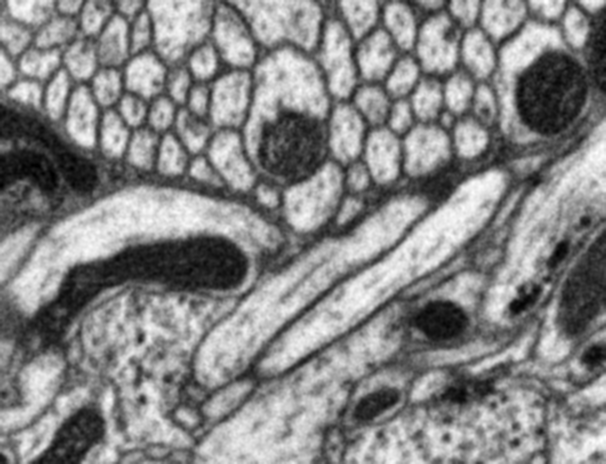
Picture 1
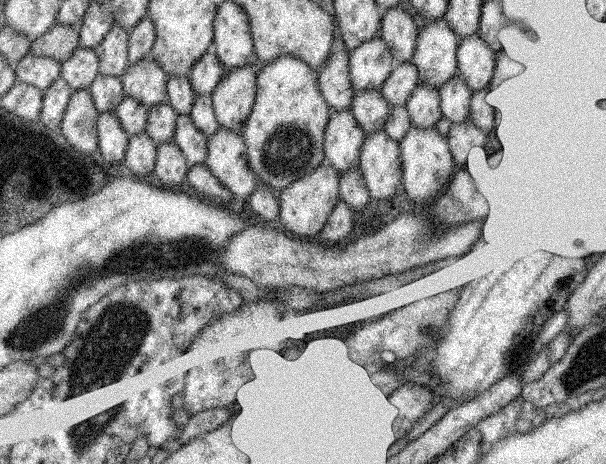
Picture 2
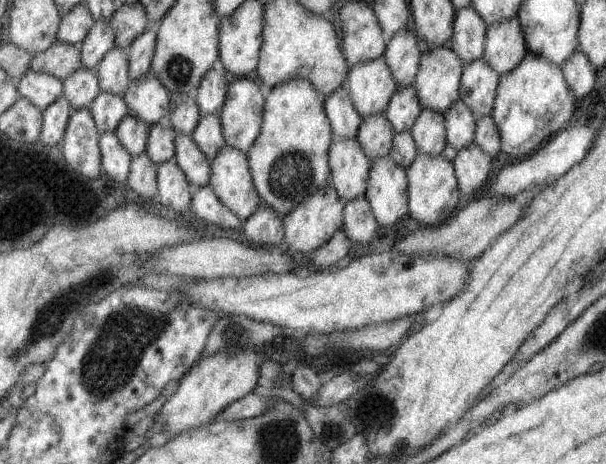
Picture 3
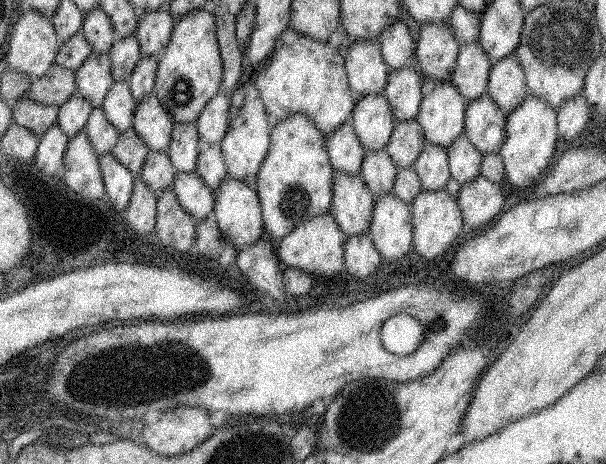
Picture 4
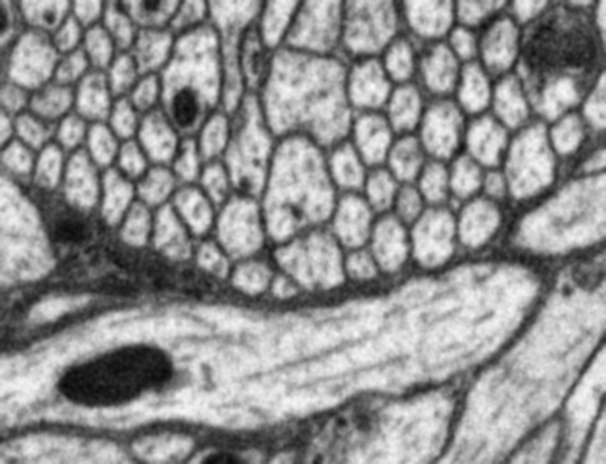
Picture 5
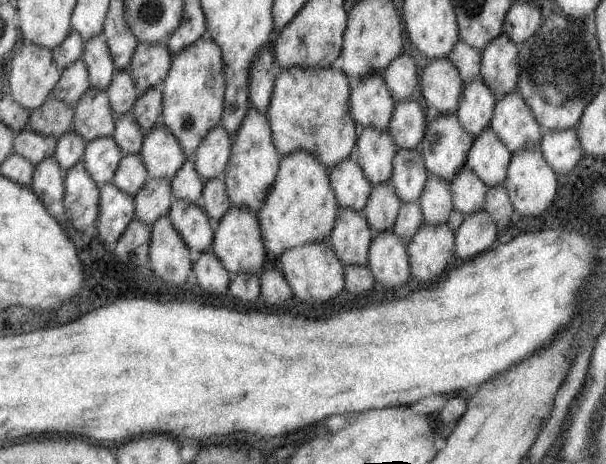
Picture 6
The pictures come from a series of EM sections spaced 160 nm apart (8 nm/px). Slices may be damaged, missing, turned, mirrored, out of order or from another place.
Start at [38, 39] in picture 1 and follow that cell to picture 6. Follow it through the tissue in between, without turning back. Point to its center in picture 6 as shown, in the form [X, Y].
[54, 117]

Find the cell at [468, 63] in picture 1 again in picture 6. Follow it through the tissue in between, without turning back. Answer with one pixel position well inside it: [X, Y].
[488, 159]

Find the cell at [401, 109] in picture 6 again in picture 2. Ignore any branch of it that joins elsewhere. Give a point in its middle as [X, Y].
[398, 30]

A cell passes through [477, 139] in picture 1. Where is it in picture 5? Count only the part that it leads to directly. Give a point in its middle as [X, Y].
[478, 218]

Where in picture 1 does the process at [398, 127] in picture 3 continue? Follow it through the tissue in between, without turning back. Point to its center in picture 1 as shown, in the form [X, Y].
[406, 71]

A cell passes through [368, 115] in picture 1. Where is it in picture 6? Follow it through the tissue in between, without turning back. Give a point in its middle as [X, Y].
[380, 211]

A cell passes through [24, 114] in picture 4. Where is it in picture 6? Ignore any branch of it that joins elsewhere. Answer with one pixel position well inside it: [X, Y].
[28, 143]

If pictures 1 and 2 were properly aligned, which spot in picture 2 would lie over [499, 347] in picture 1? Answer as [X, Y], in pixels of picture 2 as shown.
[503, 357]

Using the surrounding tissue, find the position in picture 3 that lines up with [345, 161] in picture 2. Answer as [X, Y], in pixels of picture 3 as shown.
[348, 170]

